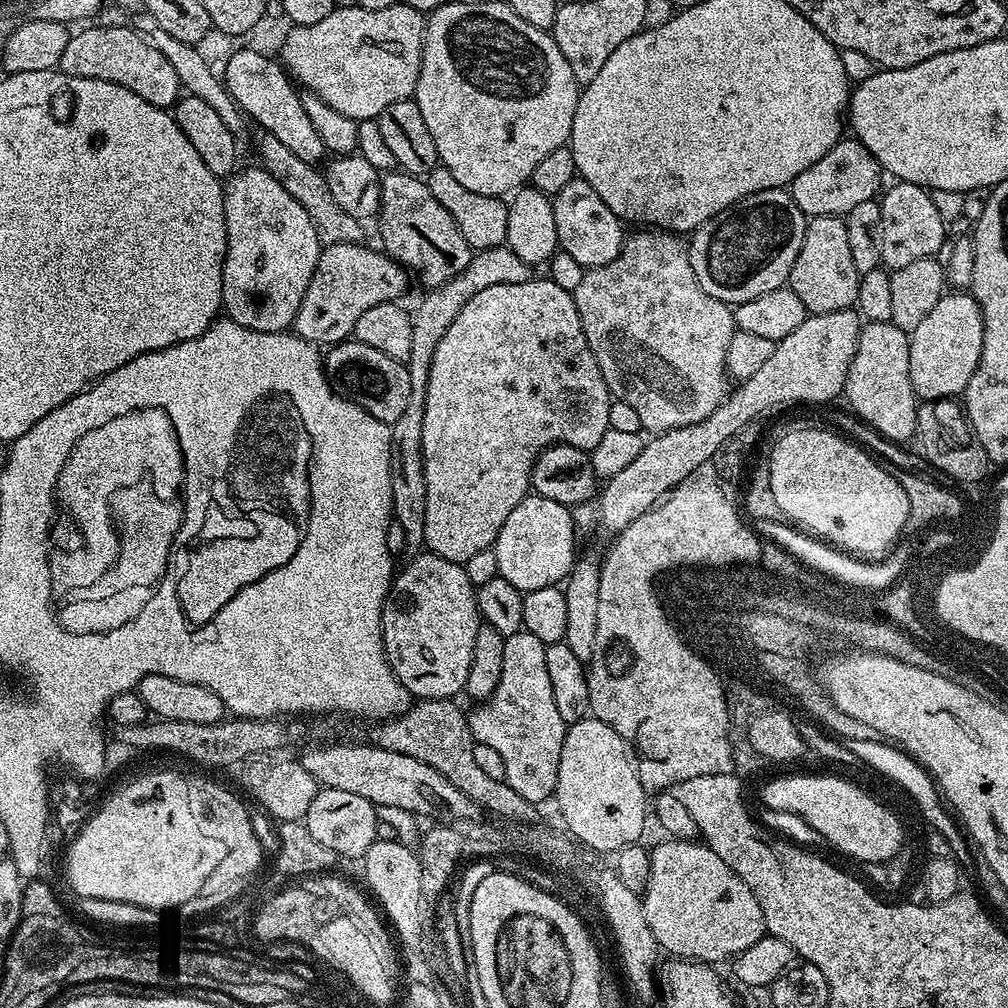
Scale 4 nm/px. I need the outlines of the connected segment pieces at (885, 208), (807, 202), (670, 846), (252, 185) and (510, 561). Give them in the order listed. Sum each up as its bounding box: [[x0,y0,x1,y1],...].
[[878,182,946,270],[790,138,882,217],[642,838,766,966],[222,166,321,332],[495,494,578,592]]

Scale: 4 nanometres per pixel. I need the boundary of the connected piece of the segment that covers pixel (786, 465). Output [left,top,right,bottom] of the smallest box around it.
[766,427,910,558]

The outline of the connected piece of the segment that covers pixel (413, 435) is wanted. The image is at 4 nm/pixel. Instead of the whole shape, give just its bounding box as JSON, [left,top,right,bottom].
[390,248,533,556]

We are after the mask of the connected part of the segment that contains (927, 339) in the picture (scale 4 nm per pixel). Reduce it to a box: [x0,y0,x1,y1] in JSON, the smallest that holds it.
[910,290,984,401]

